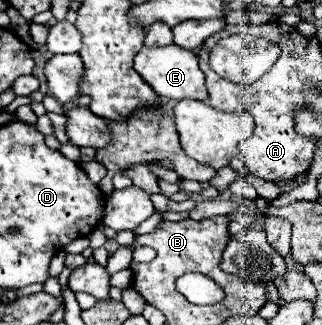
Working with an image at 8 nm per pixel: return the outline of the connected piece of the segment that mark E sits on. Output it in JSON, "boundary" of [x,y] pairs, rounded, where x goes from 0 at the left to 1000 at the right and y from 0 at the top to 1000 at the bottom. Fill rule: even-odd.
{"boundary":[[[543,135],[506,142],[506,148],[444,148],[419,172],[419,203],[413,203],[432,234],[506,302],[531,314],[556,314],[568,302],[593,308],[643,308],[643,271],[637,271],[637,234],[618,215],[618,185],[593,154],[556,148]]]}

